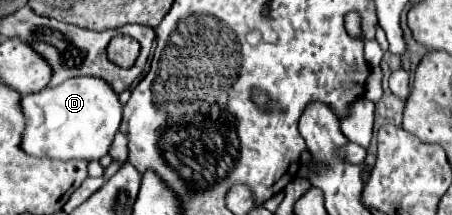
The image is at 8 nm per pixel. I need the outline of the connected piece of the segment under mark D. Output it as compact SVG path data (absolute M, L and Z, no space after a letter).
M73 77L57 87L23 95L21 113L25 115L25 131L21 149L33 157L49 159L101 159L107 155L113 135L121 123L121 103L117 93L97 77Z

